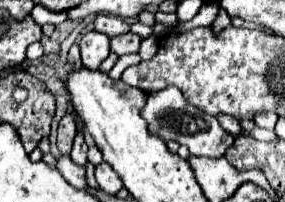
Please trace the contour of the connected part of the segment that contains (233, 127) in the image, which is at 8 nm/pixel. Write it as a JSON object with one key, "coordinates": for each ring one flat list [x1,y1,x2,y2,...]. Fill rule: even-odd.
{"coordinates":[[218,116,218,120,220,120,220,124,226,128,226,132,230,132,232,136,238,136,238,134,242,132,242,126,240,126,238,120,234,120,234,118,230,118,230,116]]}

